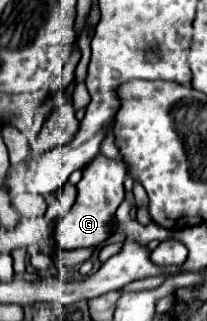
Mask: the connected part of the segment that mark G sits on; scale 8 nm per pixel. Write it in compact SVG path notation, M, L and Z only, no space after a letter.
M105 156L97 158L97 162L91 162L83 170L83 178L77 184L79 196L77 196L75 204L71 206L71 210L67 214L63 214L55 226L55 240L57 240L59 248L75 250L75 248L99 246L119 228L115 210L119 208L119 204L125 198L123 180L125 180L125 166L119 160L109 160Z

